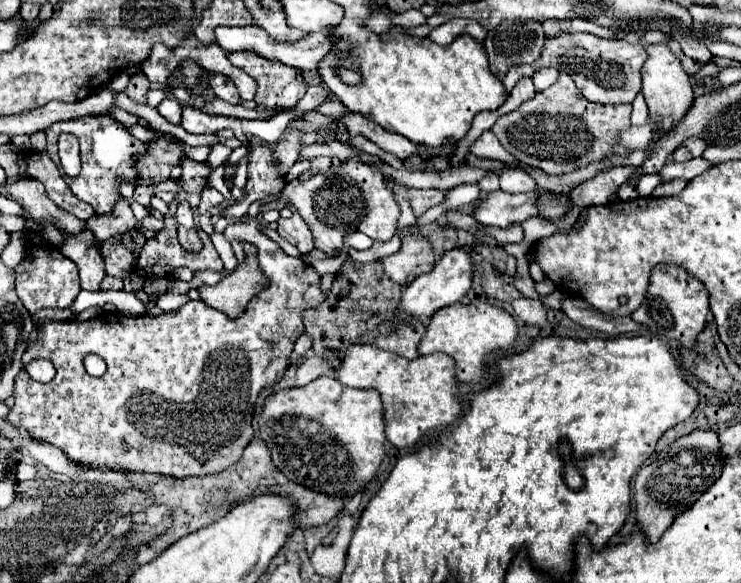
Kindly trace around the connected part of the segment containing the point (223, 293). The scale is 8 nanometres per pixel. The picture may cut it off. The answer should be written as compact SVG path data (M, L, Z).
M253 247L253 251L247 251L247 261L237 265L235 271L227 273L217 285L201 285L197 287L197 291L203 303L235 319L245 311L251 297L265 289L267 283L269 281L257 267Z

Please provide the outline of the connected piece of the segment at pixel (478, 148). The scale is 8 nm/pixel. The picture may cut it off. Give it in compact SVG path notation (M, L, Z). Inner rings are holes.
M485 131L469 149L475 157L479 159L497 159L497 161L503 161L503 163L513 163L517 165L519 161L513 159L513 155L509 155L501 143L497 141L497 137L491 133L491 131Z

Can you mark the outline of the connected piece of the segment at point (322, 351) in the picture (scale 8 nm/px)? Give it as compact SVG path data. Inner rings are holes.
M347 255L341 271L335 273L333 287L327 299L319 307L311 307L303 311L305 333L311 335L313 339L313 351L327 361L341 361L349 345L367 343L407 359L417 359L419 357L417 347L425 335L423 323L413 323L413 327L405 327L405 331L393 331L391 337L377 335L377 329L375 329L375 313L395 313L401 293L403 293L403 287L397 287L397 283L389 281L379 261L361 263ZM349 319L355 319L355 321L349 323Z

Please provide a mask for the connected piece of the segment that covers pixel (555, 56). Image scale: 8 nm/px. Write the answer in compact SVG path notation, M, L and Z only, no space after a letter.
M563 31L555 39L547 39L541 51L541 59L531 65L513 67L505 79L503 87L507 95L511 93L513 85L521 77L531 77L533 71L541 67L555 67L559 71L567 71L581 95L595 103L633 103L635 95L641 91L641 61L647 59L647 51L643 45L633 45L627 41L609 41L589 33L567 33Z

